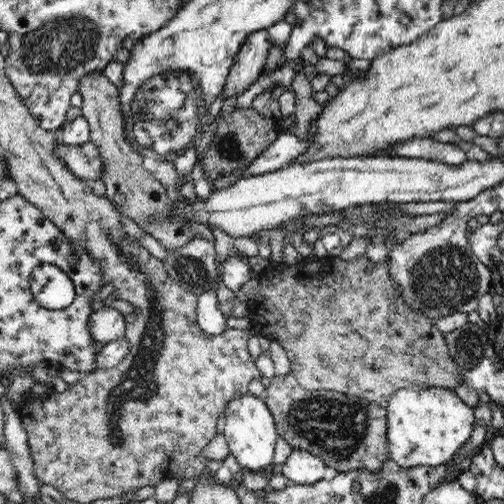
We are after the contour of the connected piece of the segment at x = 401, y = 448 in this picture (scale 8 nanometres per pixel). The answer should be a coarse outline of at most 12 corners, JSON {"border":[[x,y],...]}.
{"border":[[440,387],[397,390],[385,406],[388,456],[438,466],[474,415]]}

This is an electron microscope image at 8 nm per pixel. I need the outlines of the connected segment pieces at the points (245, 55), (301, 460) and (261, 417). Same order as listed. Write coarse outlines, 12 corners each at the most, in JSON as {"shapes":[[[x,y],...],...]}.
{"shapes":[[[267,29],[249,34],[229,70],[226,98],[243,94],[270,56]],[[293,451],[283,474],[293,485],[314,485],[326,474],[324,459]],[[230,400],[223,435],[241,468],[270,474],[278,433],[265,401]]]}

